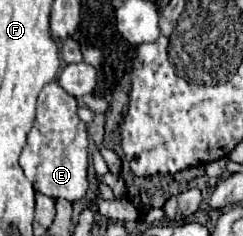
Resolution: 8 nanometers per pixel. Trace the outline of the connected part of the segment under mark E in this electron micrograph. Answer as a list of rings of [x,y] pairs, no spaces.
[[[57,81],[43,87],[37,101],[37,119],[27,137],[27,145],[21,153],[21,167],[25,177],[33,183],[35,191],[53,197],[79,201],[87,193],[87,129],[77,115],[75,97],[67,95]]]

